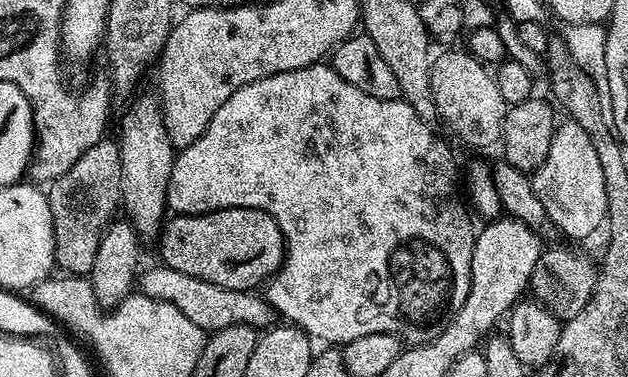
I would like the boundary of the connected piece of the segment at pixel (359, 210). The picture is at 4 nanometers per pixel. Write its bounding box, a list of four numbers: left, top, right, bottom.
[168,62,477,346]

